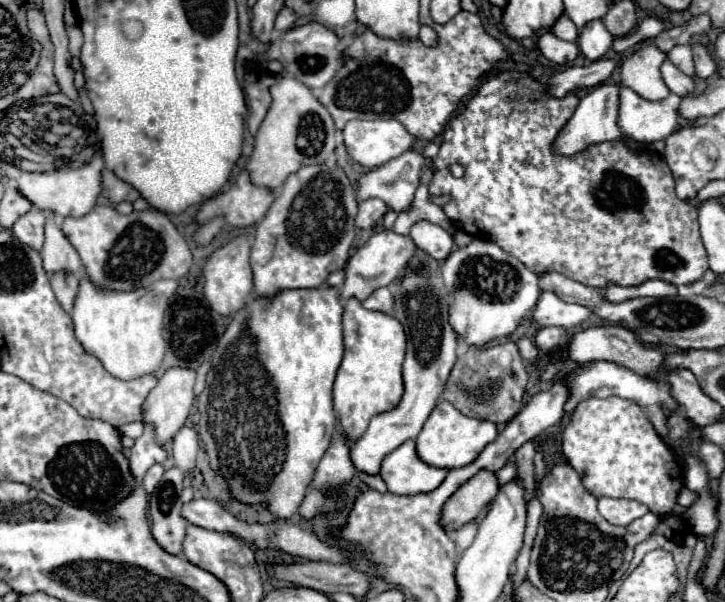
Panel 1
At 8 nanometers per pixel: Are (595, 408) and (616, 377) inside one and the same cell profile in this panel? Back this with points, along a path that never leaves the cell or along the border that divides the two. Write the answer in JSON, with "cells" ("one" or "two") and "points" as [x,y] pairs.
{"cells":"two","points":[[568,418],[575,410],[575,407],[585,399],[594,396],[600,398],[615,396],[637,403],[645,412],[647,419],[652,423]]}

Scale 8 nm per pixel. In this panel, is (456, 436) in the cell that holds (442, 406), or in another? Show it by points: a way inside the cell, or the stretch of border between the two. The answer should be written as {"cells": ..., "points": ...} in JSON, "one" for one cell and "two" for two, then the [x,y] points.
{"cells":"one","points":[[451,412],[450,431]]}

